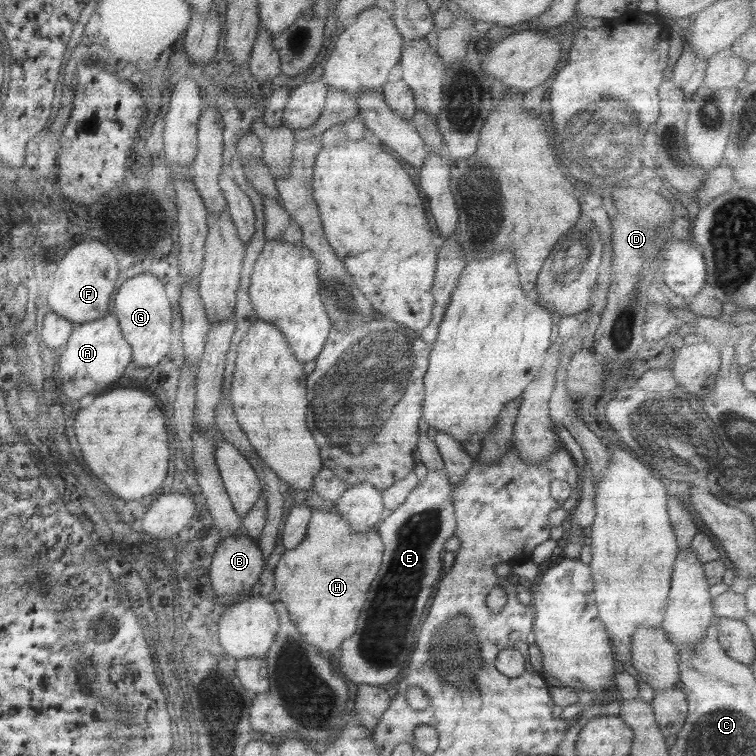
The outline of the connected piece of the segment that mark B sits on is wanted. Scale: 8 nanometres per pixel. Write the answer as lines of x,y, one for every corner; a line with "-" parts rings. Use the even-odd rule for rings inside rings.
245,532
221,537
212,554
208,572
210,588
217,597
217,601
223,603
221,605
229,606
241,600
242,597
247,597
251,586
258,581
259,574
264,570
264,562
255,539

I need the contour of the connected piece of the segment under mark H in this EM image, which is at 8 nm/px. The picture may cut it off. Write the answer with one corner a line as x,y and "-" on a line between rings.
313,509
303,540
295,548
285,549
273,568
272,575
275,578
273,592
279,595
279,602
287,608
289,620
295,624
301,639
309,647
315,648
322,658
327,659
337,650
341,640
349,638
349,634
355,630
355,620
365,602
367,586
373,580
377,566
380,565
383,548
374,527
371,527
369,531
355,534
355,532
351,532
347,520
343,519
339,513
327,509

